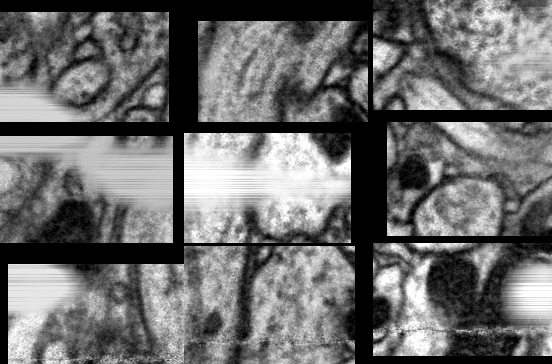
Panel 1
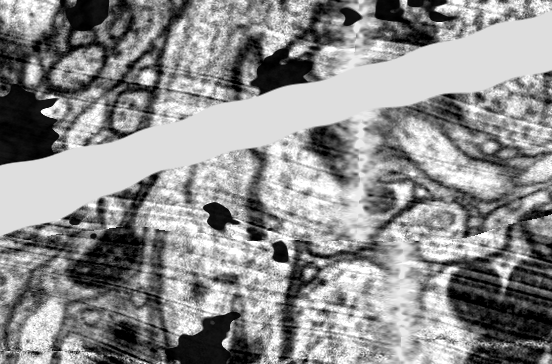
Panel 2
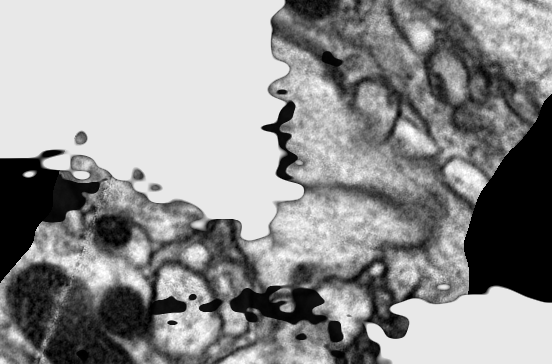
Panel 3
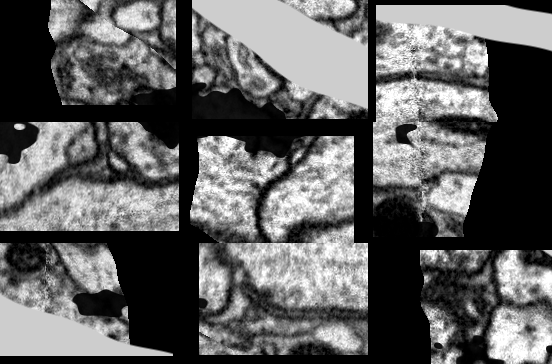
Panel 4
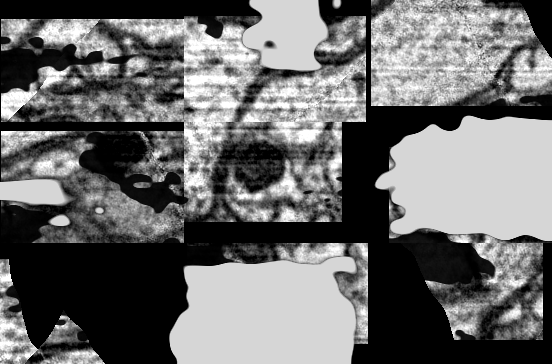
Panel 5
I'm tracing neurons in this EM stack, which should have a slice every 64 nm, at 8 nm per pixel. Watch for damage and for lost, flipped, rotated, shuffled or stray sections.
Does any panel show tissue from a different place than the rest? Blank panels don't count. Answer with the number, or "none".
none

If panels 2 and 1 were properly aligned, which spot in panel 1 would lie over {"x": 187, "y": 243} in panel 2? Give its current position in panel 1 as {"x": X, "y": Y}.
{"x": 148, "y": 230}

